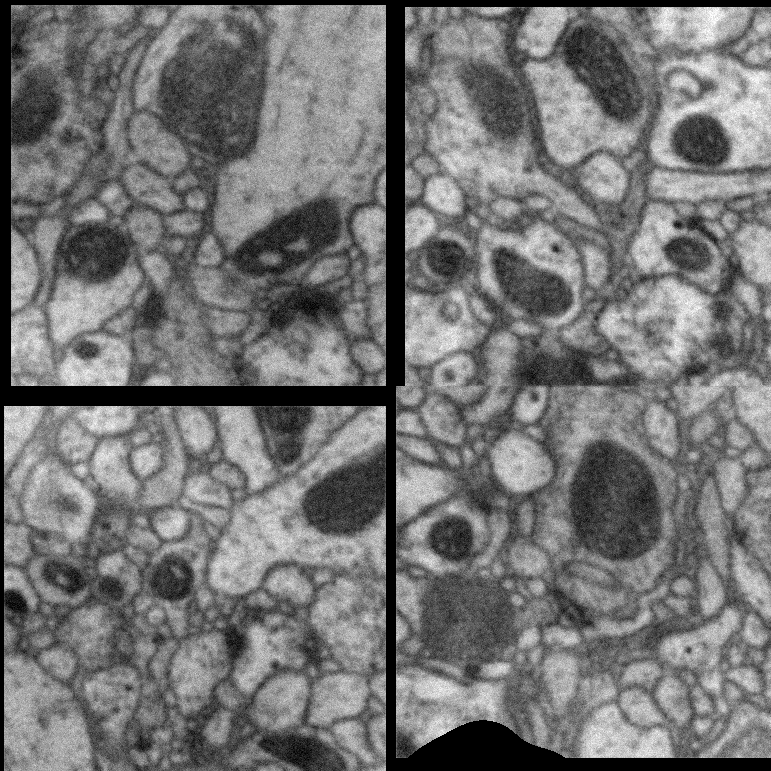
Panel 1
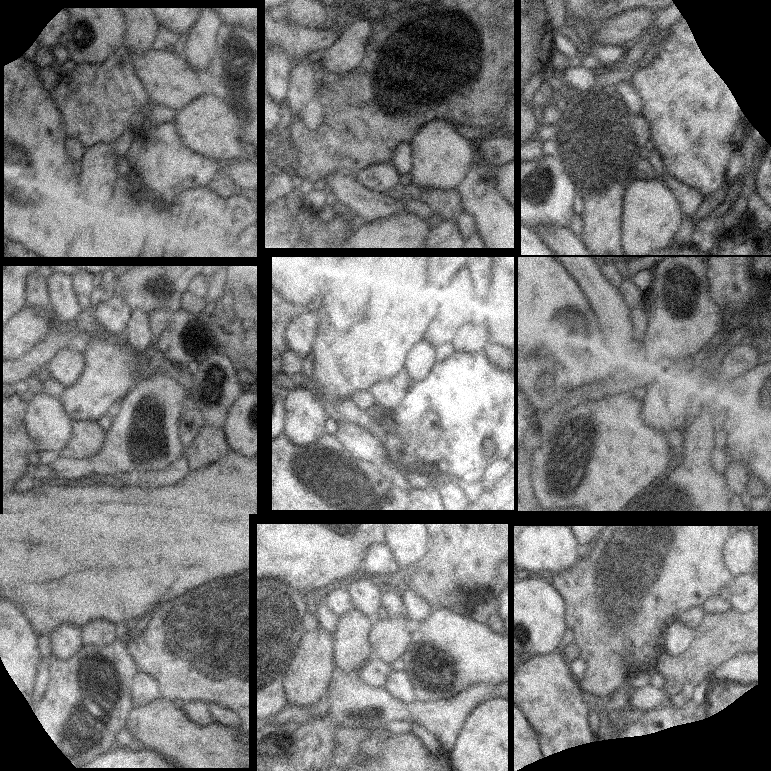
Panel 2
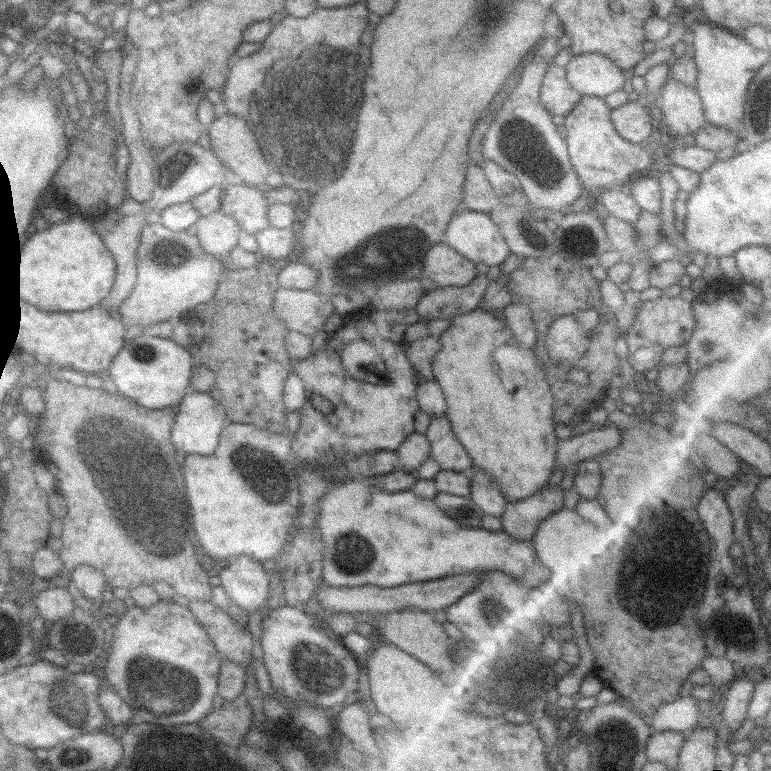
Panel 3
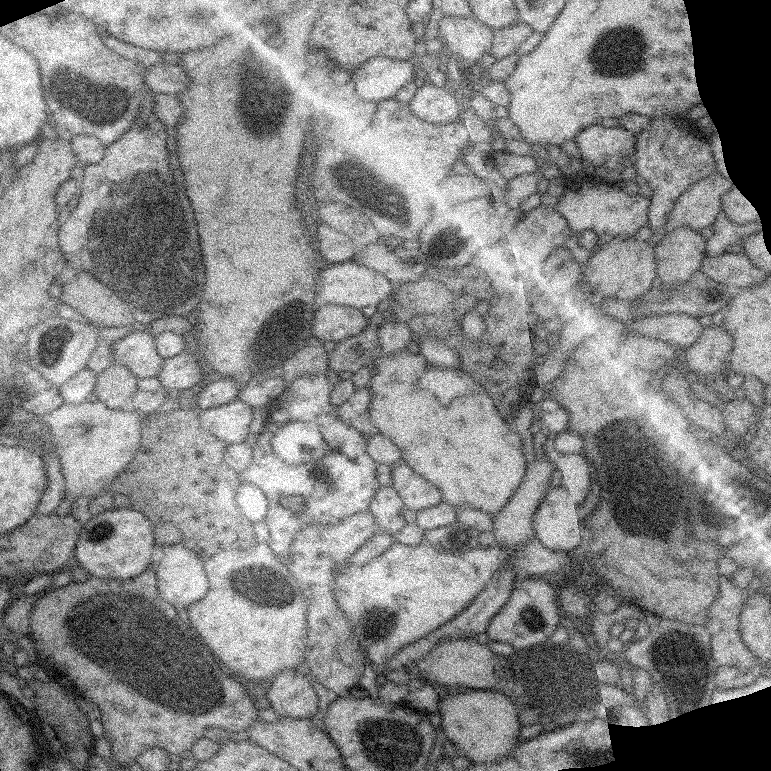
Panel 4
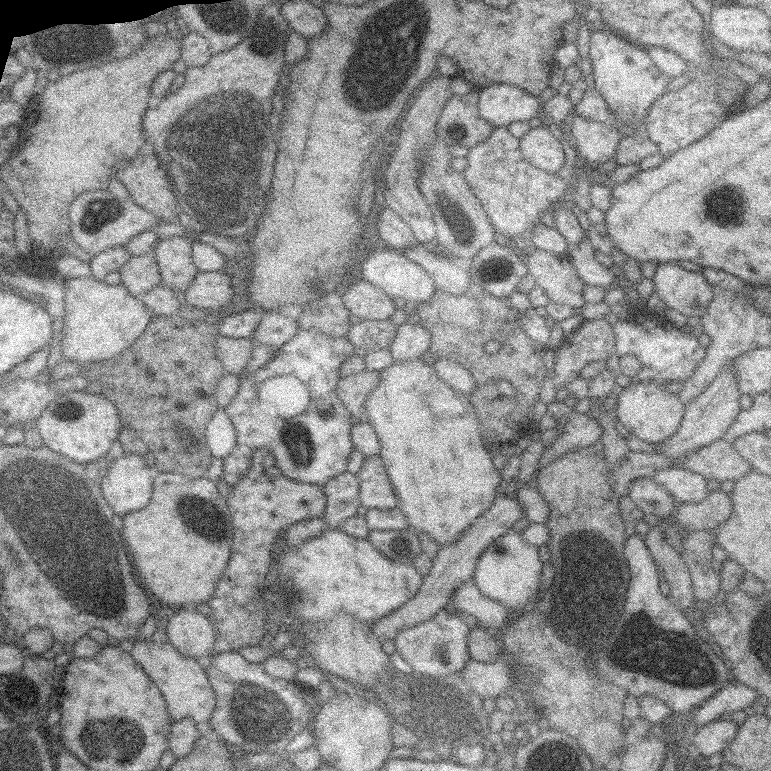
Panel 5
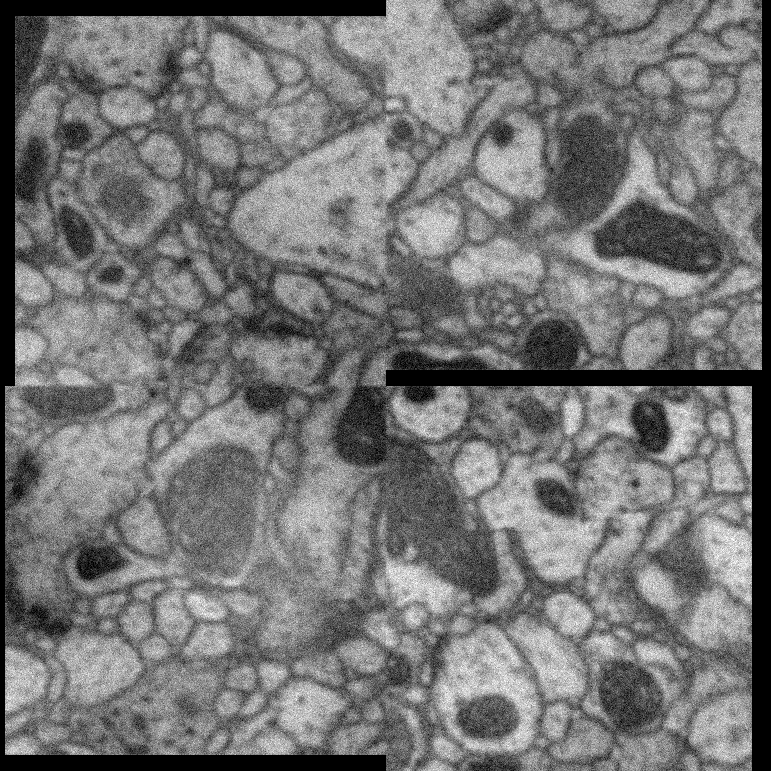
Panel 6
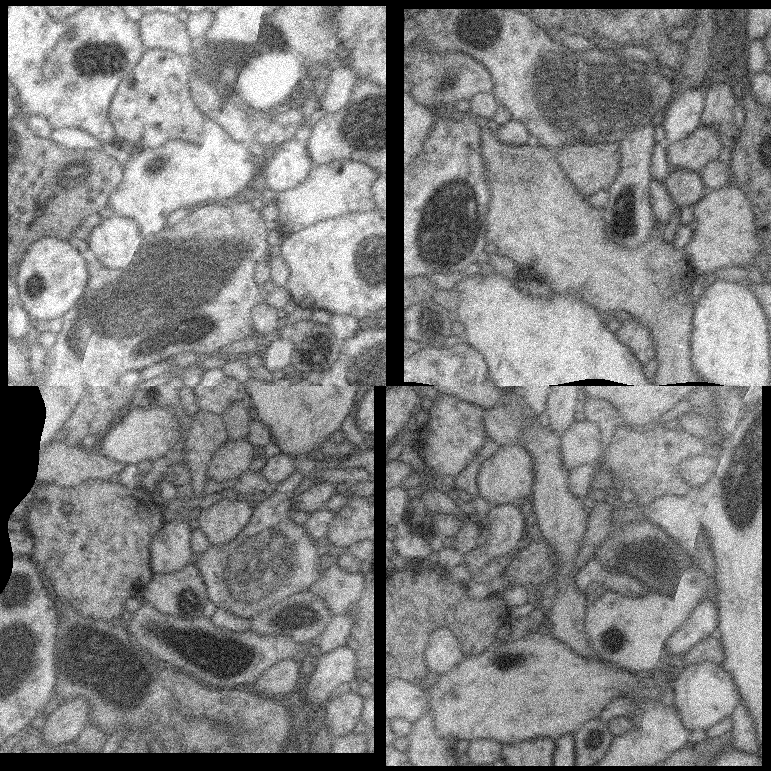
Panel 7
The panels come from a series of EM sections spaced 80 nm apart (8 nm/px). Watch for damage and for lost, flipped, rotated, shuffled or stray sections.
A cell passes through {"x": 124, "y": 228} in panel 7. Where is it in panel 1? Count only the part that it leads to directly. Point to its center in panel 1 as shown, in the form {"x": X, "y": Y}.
{"x": 543, "y": 25}

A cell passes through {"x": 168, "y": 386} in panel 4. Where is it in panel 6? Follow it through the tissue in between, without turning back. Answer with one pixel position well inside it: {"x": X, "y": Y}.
{"x": 208, "y": 641}

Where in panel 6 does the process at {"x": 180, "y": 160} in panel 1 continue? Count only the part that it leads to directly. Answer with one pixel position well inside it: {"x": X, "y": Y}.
{"x": 142, "y": 527}

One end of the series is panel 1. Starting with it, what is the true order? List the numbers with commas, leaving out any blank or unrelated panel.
1, 2, 3, 4, 5, 6, 7

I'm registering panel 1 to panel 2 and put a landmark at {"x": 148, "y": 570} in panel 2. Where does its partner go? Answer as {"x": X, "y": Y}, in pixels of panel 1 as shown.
{"x": 308, "y": 40}

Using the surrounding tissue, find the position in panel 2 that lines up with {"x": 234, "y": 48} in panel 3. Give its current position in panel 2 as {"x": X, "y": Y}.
{"x": 223, "y": 717}

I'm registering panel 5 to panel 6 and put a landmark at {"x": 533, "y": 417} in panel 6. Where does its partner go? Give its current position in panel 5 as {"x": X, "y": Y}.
{"x": 182, "y": 436}

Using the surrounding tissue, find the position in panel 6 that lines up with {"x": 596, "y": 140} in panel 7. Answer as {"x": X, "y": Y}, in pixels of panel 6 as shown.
{"x": 172, "y": 523}

